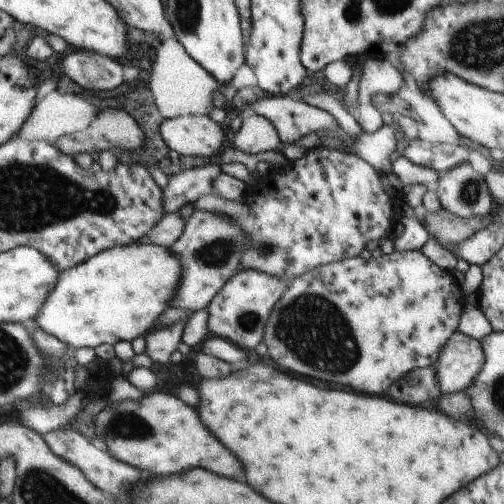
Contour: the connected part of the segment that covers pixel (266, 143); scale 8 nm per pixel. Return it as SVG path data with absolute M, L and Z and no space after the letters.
M249 113L234 136L233 148L246 154L260 154L276 150L280 143L278 130L268 118Z

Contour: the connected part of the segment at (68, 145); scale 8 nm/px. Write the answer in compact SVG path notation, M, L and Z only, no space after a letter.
M100 110L96 120L82 132L60 136L56 146L64 154L102 150L142 150L144 132L130 114L120 110Z

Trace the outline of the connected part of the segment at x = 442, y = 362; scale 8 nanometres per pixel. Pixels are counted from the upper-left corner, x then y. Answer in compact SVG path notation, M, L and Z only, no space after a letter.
M455 331L434 364L440 390L444 394L465 391L476 380L484 362L482 342Z

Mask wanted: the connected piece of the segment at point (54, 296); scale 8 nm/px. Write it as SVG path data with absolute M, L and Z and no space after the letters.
M140 243L115 246L92 256L90 260L74 268L60 271L50 296L46 296L46 302L42 304L38 316L33 319L46 334L65 341L66 346L76 351L82 347L96 348L106 343L114 346L122 340L132 342L156 328L160 315L172 308L170 300L174 300L174 292L180 280L182 280L182 260L178 260L178 256L174 256L169 247Z

